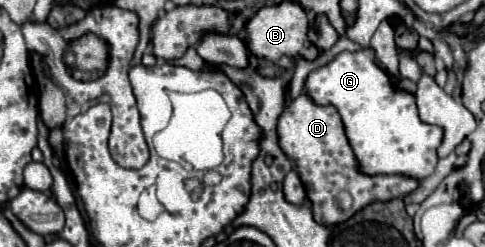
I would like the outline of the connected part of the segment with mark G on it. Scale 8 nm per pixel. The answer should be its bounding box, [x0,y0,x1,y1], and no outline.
[306,48,442,178]

